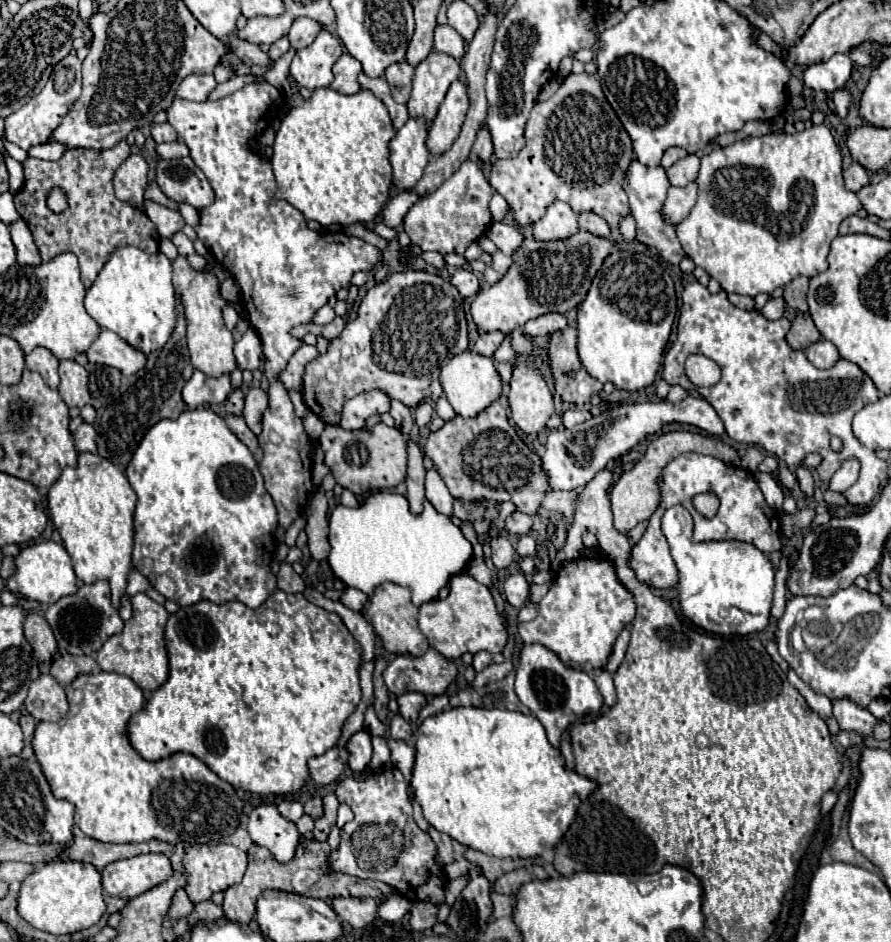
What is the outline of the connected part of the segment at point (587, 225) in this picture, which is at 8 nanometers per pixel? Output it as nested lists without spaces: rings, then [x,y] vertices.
[[[578,214],[578,222],[580,222],[580,230],[586,230],[594,236],[602,236],[602,238],[608,238],[610,236],[610,228],[606,224],[604,218],[596,216],[596,214]]]

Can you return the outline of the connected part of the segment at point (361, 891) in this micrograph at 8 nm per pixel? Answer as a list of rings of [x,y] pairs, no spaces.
[[[304,840],[298,846],[296,856],[288,864],[280,864],[278,860],[272,858],[272,854],[266,848],[252,846],[248,850],[248,870],[244,874],[244,880],[240,884],[236,884],[236,886],[230,886],[224,892],[222,908],[224,908],[226,918],[230,922],[238,922],[238,924],[252,922],[252,918],[256,914],[256,900],[266,888],[294,892],[294,894],[320,898],[320,900],[330,900],[330,898],[338,898],[338,896],[360,896],[360,898],[386,896],[386,898],[390,898],[394,894],[394,888],[390,888],[384,882],[362,880],[362,878],[356,878],[356,876],[346,876],[342,872],[328,872],[328,856],[330,856],[330,852],[332,852],[332,848],[328,846],[328,842]]]

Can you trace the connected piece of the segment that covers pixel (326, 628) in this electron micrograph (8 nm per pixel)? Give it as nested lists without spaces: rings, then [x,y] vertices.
[[[276,590],[260,608],[252,610],[244,606],[242,602],[226,602],[226,604],[214,604],[214,602],[198,602],[188,608],[180,608],[176,614],[170,614],[166,624],[166,646],[170,654],[170,676],[166,684],[162,684],[146,702],[144,710],[134,714],[128,722],[130,742],[138,750],[138,754],[146,760],[162,760],[174,752],[190,752],[196,758],[200,758],[210,770],[214,770],[222,780],[230,782],[234,788],[242,788],[254,794],[292,794],[298,792],[308,780],[308,760],[314,756],[322,756],[328,748],[332,748],[338,738],[342,736],[342,726],[348,720],[348,716],[356,710],[362,692],[358,684],[358,670],[362,664],[362,652],[356,638],[348,632],[344,622],[336,612],[326,612],[324,608],[318,608],[310,600],[306,600],[304,594],[286,594],[282,590]]]

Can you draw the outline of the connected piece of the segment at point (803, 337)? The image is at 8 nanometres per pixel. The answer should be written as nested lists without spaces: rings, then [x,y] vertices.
[[[798,314],[796,320],[792,322],[792,328],[790,328],[788,336],[786,336],[788,344],[790,344],[794,350],[804,350],[804,348],[808,348],[810,344],[818,342],[820,338],[822,338],[822,334],[820,334],[818,328],[814,326],[810,314]]]

